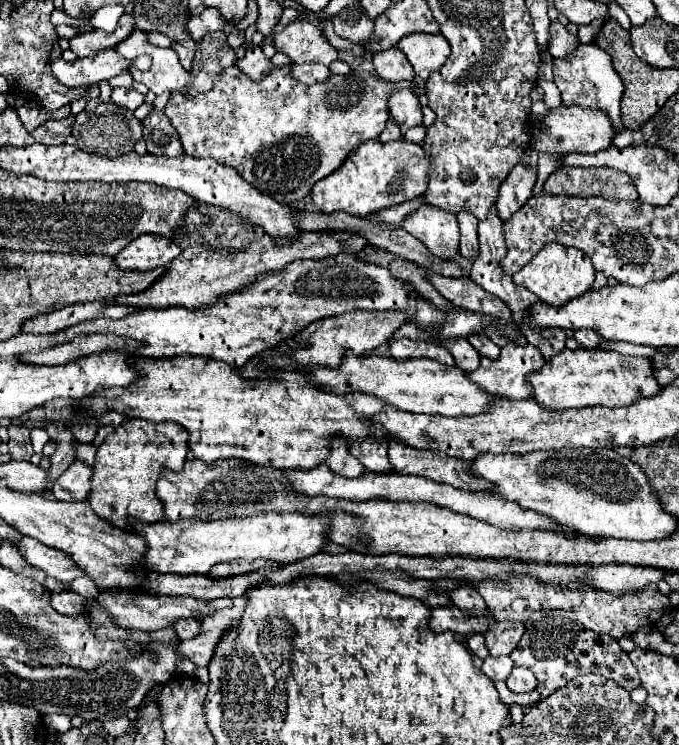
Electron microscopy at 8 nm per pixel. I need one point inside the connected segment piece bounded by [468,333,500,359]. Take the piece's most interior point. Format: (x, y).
(484, 346)

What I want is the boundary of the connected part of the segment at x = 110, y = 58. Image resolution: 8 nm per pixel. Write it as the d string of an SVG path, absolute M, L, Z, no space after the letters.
M112 49L100 51L98 55L76 59L72 63L64 59L56 59L52 63L52 75L66 87L88 87L92 83L106 81L114 75L124 73L128 67L135 66L141 71L150 68L150 57L142 55L132 61L122 59Z

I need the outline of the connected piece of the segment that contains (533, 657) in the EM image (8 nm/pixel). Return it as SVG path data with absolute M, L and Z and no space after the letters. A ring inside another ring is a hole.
M538 611L538 615L532 615L526 621L526 635L522 635L518 647L514 653L510 653L514 665L528 667L534 671L538 679L536 691L540 697L548 697L554 691L566 687L574 677L588 675L588 673L600 673L606 679L616 681L626 691L632 691L640 687L640 677L630 661L630 657L620 649L616 639L610 639L608 635L598 635L580 623L572 621L572 617L564 611Z

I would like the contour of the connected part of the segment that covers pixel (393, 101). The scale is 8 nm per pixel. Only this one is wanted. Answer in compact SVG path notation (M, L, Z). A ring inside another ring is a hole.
M410 89L394 93L390 97L390 115L396 121L398 127L402 129L410 129L410 127L418 127L422 125L422 107L418 101L418 95Z

